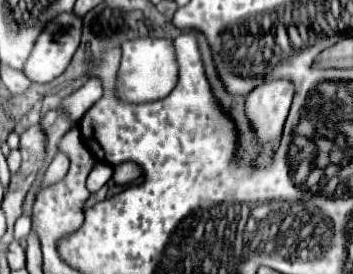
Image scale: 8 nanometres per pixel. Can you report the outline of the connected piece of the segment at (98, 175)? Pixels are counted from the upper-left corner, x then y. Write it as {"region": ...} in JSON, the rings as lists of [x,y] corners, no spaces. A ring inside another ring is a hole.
{"region":[[[98,162],[98,166],[94,166],[94,170],[88,174],[86,186],[90,192],[98,192],[110,178],[112,178],[112,166],[106,162]]]}

